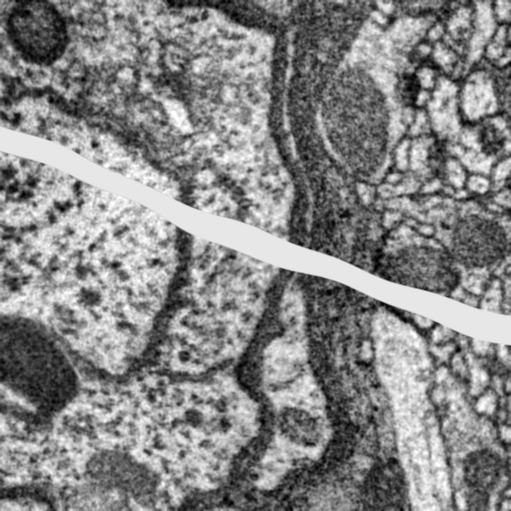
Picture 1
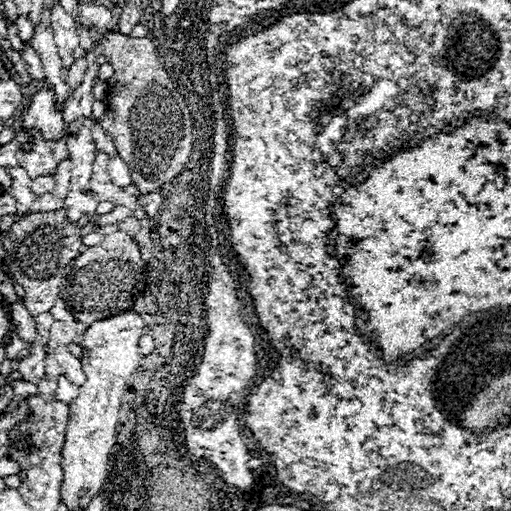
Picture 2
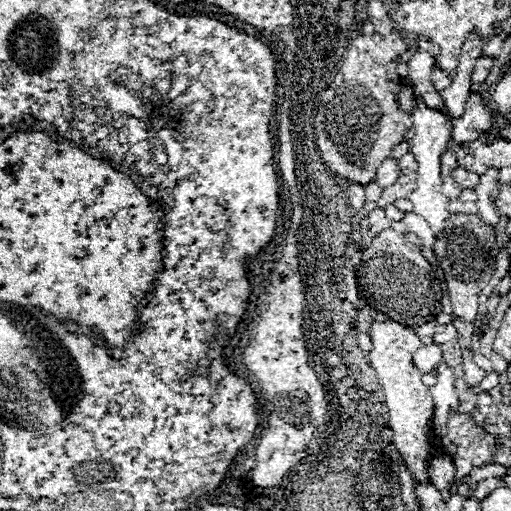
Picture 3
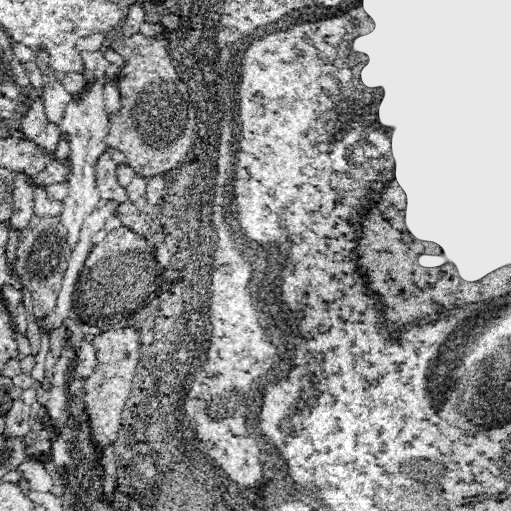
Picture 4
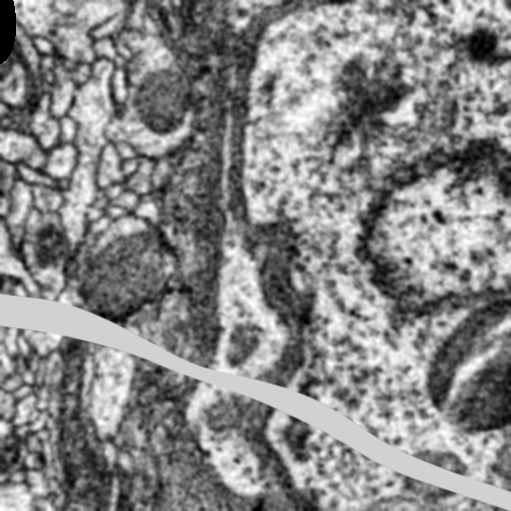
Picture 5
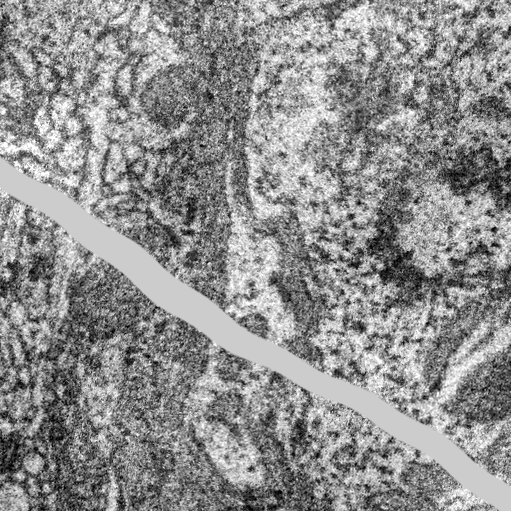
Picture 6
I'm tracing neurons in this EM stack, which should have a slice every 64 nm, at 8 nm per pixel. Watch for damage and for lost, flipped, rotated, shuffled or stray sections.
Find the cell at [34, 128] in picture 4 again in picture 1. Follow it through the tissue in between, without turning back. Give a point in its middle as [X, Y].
[479, 97]

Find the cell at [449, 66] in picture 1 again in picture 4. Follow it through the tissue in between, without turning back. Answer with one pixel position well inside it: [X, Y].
[74, 82]

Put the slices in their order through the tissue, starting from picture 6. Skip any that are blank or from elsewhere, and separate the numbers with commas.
6, 5, 4, 3, 2, 1

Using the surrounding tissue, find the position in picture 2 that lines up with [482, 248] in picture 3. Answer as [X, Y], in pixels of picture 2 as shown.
[24, 247]

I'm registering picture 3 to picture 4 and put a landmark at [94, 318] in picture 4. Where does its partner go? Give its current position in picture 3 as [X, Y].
[416, 318]

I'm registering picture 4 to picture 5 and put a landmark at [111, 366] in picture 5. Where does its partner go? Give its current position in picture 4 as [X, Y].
[111, 355]

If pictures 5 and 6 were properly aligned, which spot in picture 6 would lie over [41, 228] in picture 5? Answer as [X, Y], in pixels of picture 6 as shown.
[33, 246]

